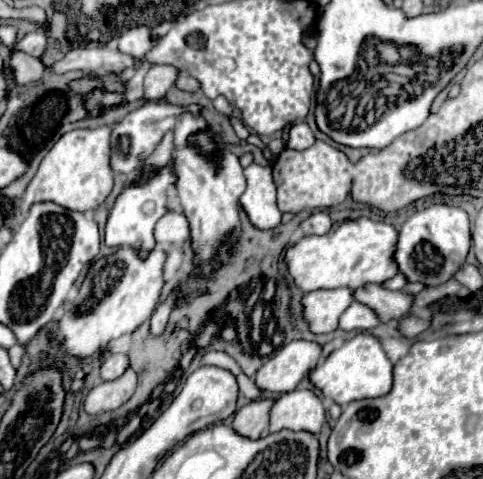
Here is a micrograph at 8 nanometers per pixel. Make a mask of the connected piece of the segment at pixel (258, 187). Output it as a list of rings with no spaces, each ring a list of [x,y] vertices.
[[[252,163],[244,169],[248,187],[240,197],[244,211],[248,213],[256,229],[274,229],[282,223],[282,211],[276,205],[276,187],[272,181],[272,169]]]

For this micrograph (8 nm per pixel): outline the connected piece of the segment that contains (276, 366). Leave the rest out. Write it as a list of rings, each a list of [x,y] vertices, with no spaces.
[[[290,341],[270,355],[258,369],[256,385],[270,393],[288,393],[312,371],[320,361],[320,345],[312,341]]]

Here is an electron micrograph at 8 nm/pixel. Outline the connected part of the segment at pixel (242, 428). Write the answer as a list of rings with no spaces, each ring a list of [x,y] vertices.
[[[260,399],[244,405],[240,411],[236,411],[232,429],[238,435],[244,435],[248,439],[262,439],[266,437],[268,431],[268,413],[270,413],[272,401],[270,399]]]

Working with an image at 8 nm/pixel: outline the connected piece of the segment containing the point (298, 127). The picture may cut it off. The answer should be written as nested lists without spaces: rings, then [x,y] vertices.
[[[294,123],[288,133],[288,149],[308,149],[314,143],[314,135],[306,123]]]

